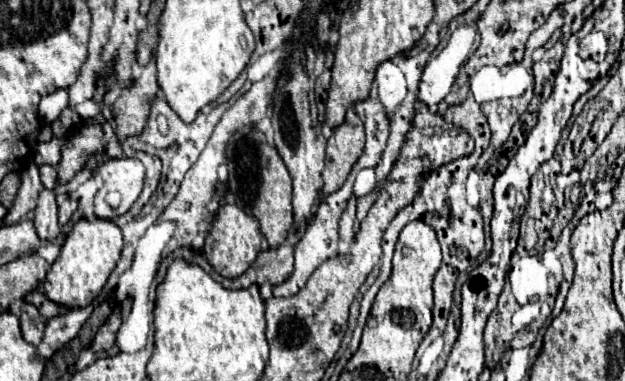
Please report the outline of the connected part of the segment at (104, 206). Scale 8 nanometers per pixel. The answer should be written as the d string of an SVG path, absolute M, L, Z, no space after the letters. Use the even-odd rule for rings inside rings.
M108 158L106 162L100 162L94 168L94 176L102 180L102 188L96 192L96 216L114 220L116 216L130 210L130 206L136 202L136 198L142 192L144 186L144 164L138 158Z

